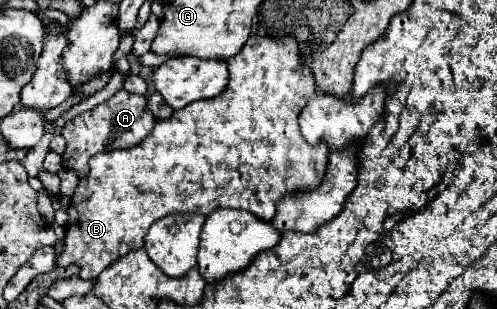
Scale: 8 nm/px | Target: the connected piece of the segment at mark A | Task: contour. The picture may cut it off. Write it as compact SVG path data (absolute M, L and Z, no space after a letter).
M118 90L110 100L94 106L88 112L66 122L62 128L64 136L64 152L62 152L62 166L68 170L76 170L78 178L82 180L88 174L88 160L100 152L110 152L118 148L132 148L140 142L148 132L152 132L156 120L152 112L146 108L146 98L138 94L128 94L126 90Z

